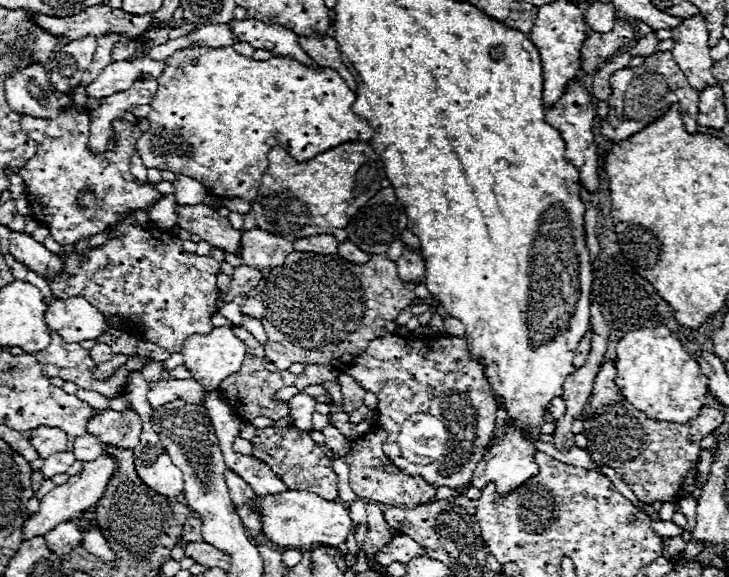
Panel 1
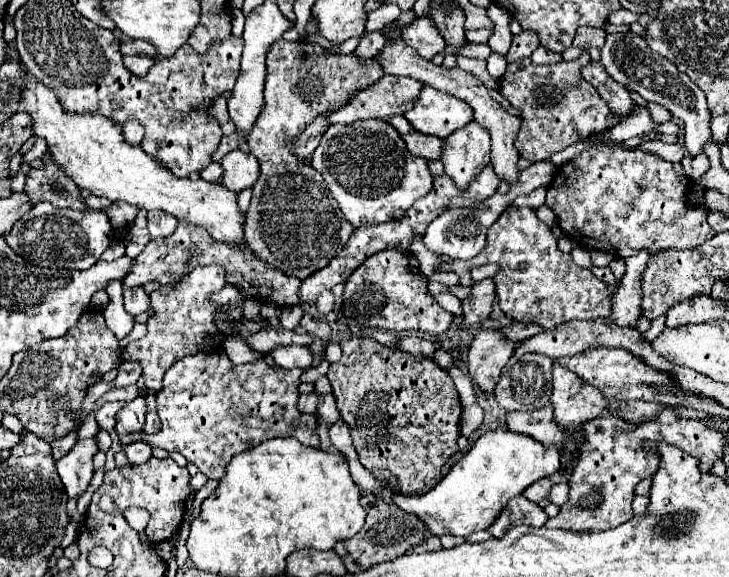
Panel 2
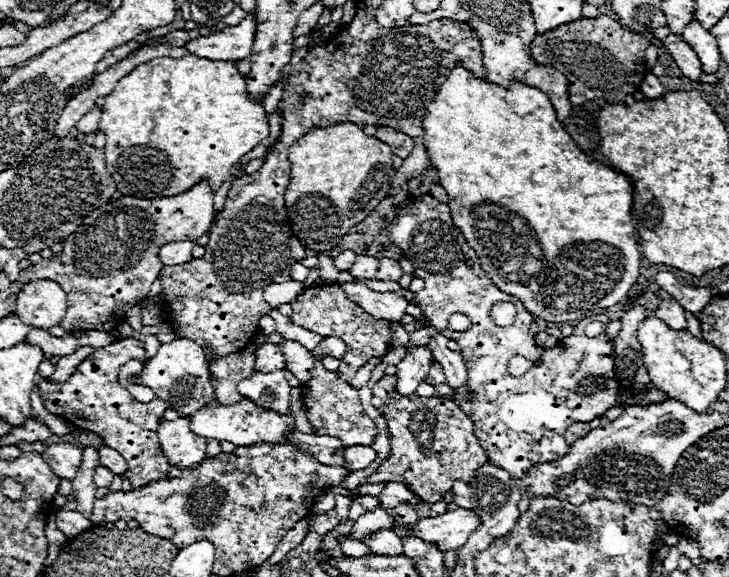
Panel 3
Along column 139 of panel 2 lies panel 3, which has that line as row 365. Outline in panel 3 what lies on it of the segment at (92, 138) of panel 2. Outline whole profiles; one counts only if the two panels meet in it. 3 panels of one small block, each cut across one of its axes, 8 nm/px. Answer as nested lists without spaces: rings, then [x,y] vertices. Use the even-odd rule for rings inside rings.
[[[176,338],[170,344],[162,344],[158,348],[158,354],[146,362],[144,370],[138,376],[128,376],[128,380],[132,384],[152,388],[154,394],[168,404],[168,408],[184,416],[192,416],[196,410],[200,410],[216,398],[214,388],[210,384],[210,370],[204,350],[188,338]]]

